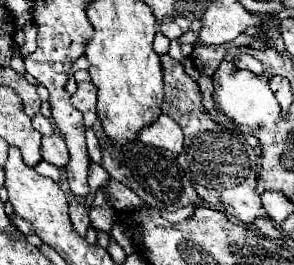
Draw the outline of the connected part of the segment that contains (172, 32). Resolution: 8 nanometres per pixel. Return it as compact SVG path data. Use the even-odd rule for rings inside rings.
M163 20L163 22L159 24L159 32L163 32L169 40L177 40L177 38L183 34L183 30L181 30L173 20Z

